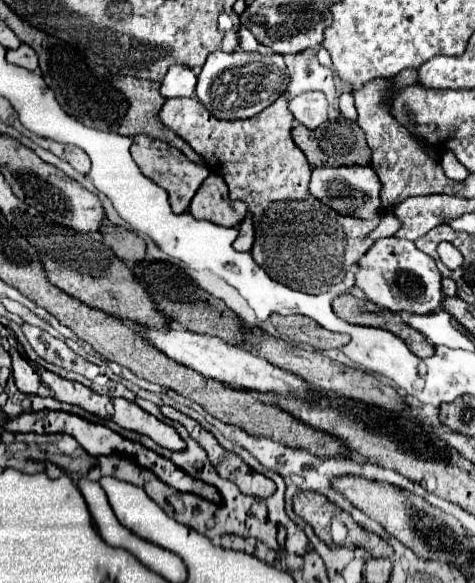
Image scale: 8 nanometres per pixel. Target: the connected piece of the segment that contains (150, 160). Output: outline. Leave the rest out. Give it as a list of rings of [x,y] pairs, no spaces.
[[[137,134],[133,136],[133,144],[131,144],[131,156],[135,160],[135,164],[139,166],[139,170],[153,180],[155,184],[159,184],[161,188],[167,190],[169,194],[169,202],[175,214],[183,214],[189,208],[191,198],[195,196],[197,188],[201,186],[201,182],[209,176],[209,170],[201,164],[195,164],[191,160],[185,158],[183,152],[179,152],[177,148],[171,148],[167,142],[157,140],[157,138],[149,138],[147,134]]]

